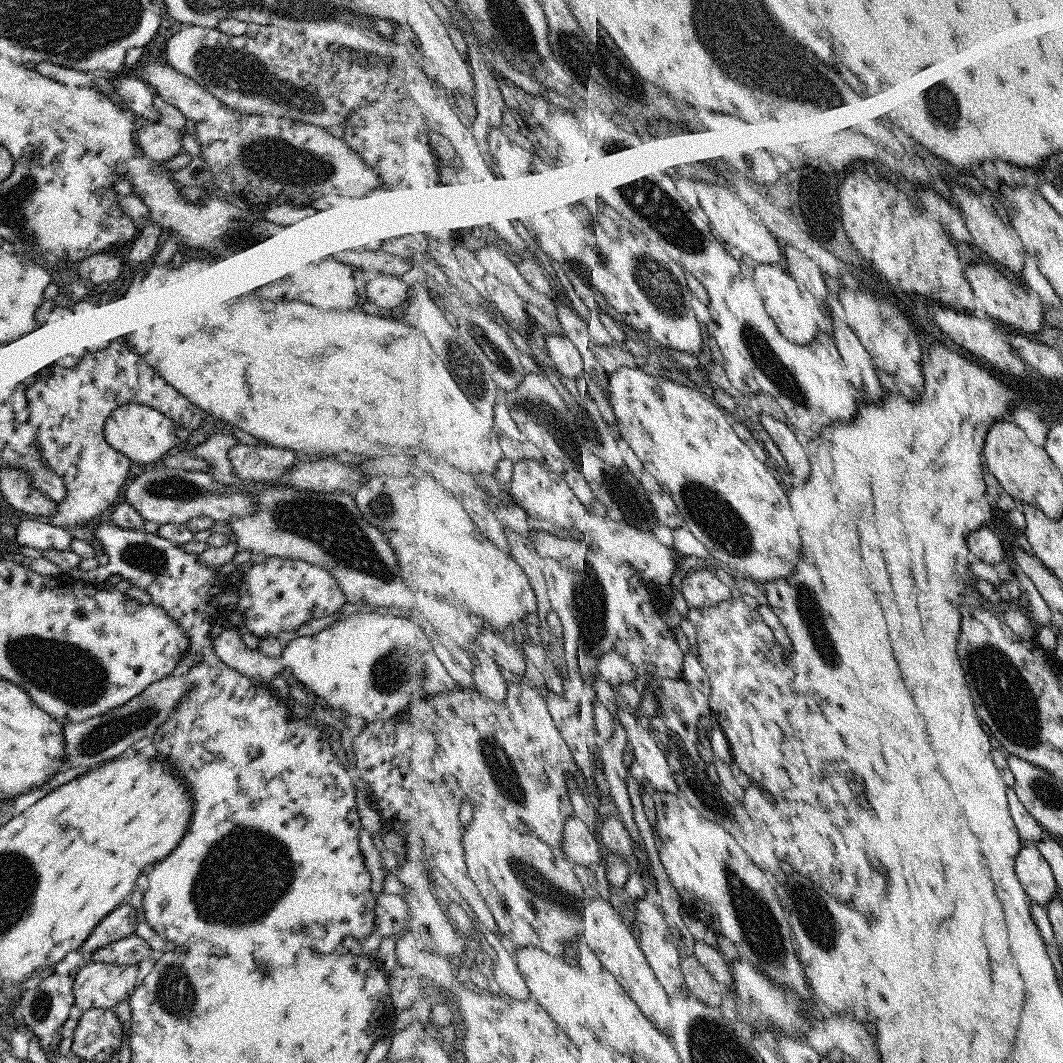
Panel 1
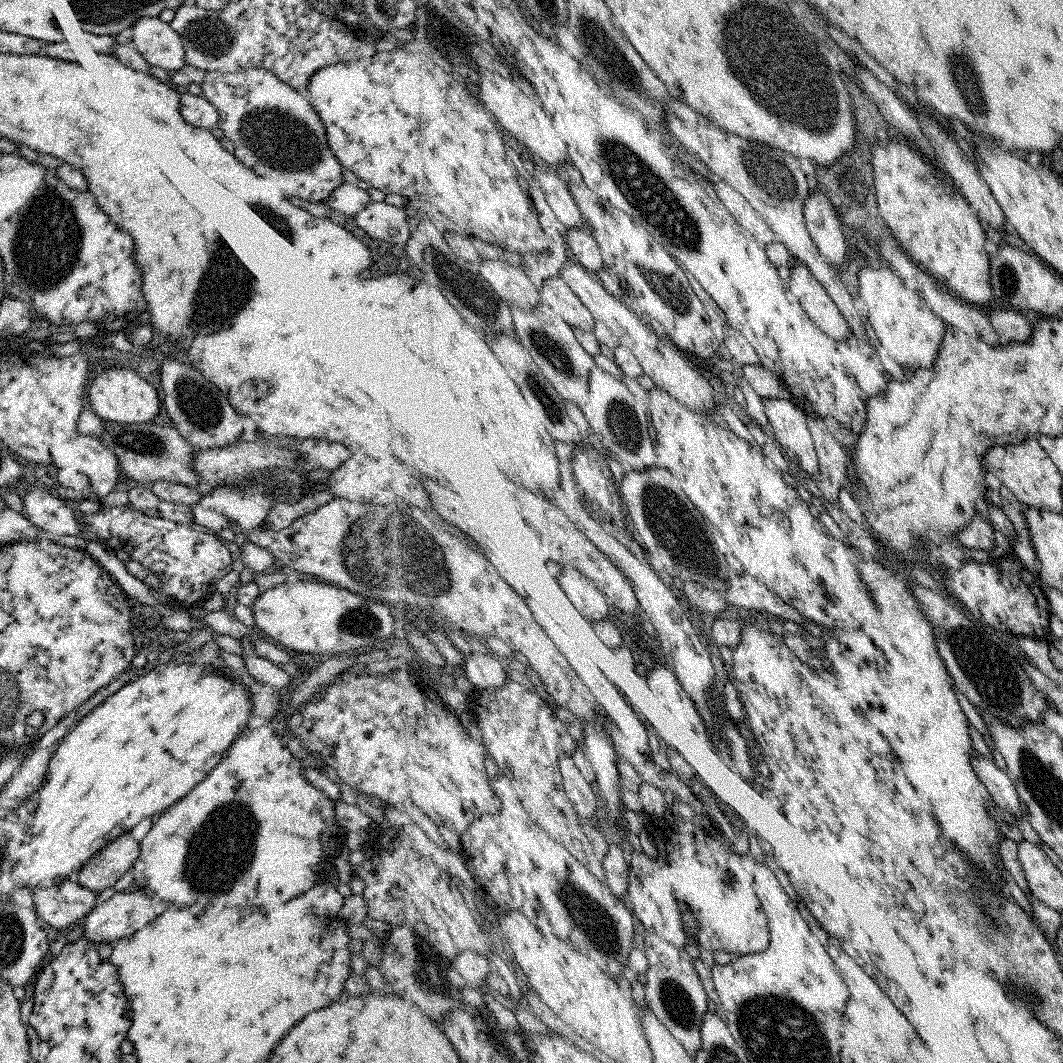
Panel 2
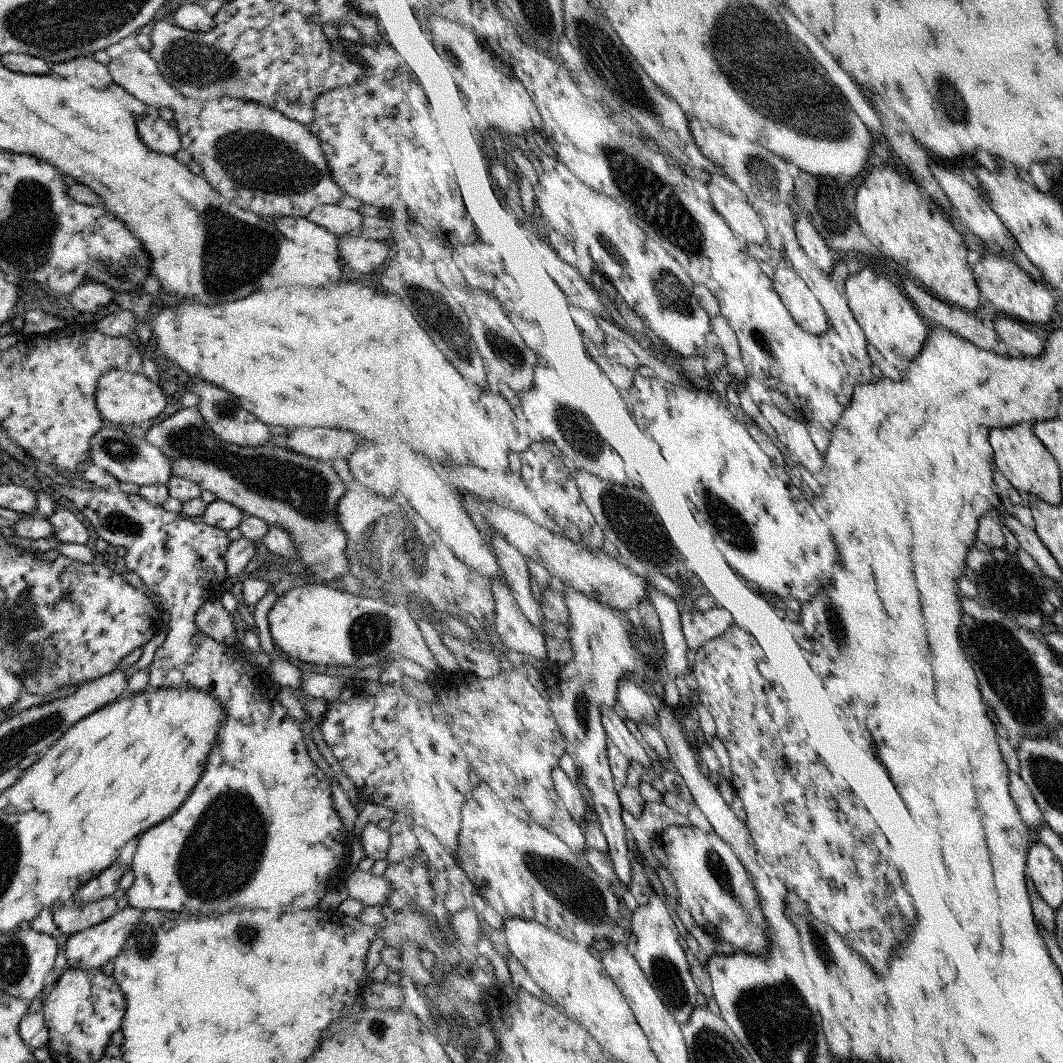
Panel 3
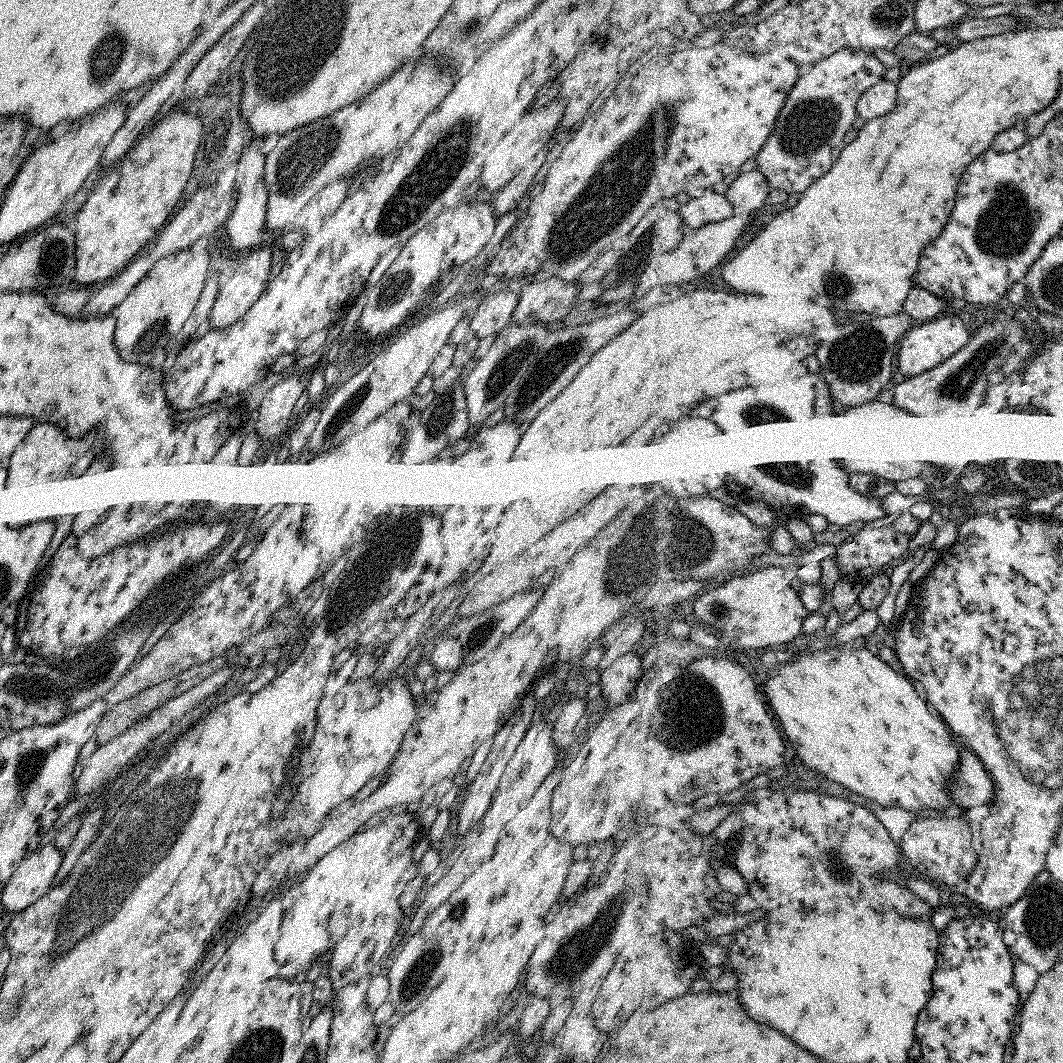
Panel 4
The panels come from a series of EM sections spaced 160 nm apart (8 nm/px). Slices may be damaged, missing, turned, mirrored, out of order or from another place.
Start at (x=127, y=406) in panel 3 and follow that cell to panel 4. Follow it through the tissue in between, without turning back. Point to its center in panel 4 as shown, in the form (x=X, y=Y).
(x=929, y=344)

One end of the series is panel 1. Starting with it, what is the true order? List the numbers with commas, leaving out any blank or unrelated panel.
1, 3, 2, 4

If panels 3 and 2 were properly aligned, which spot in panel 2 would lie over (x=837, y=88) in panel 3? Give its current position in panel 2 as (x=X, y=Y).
(x=842, y=82)

